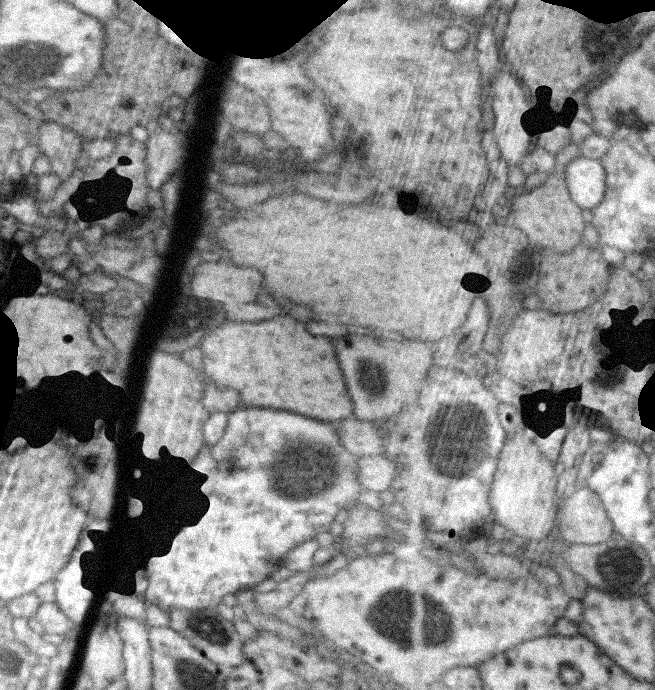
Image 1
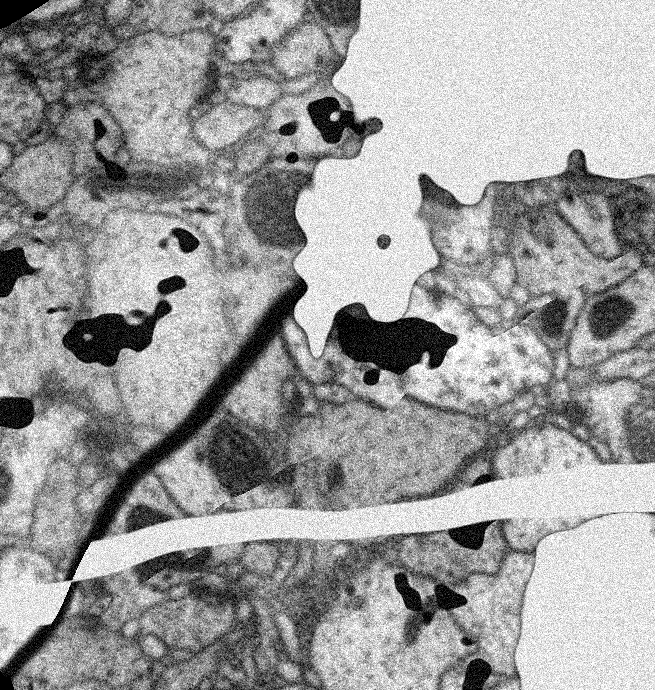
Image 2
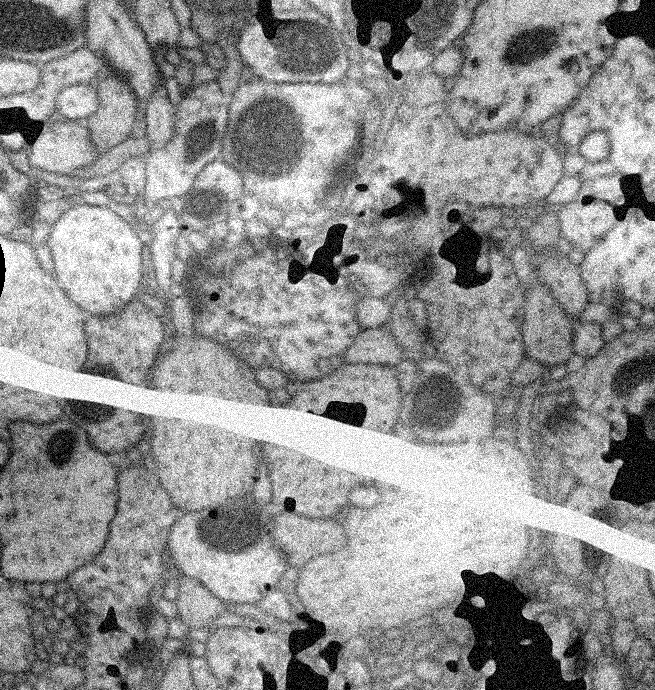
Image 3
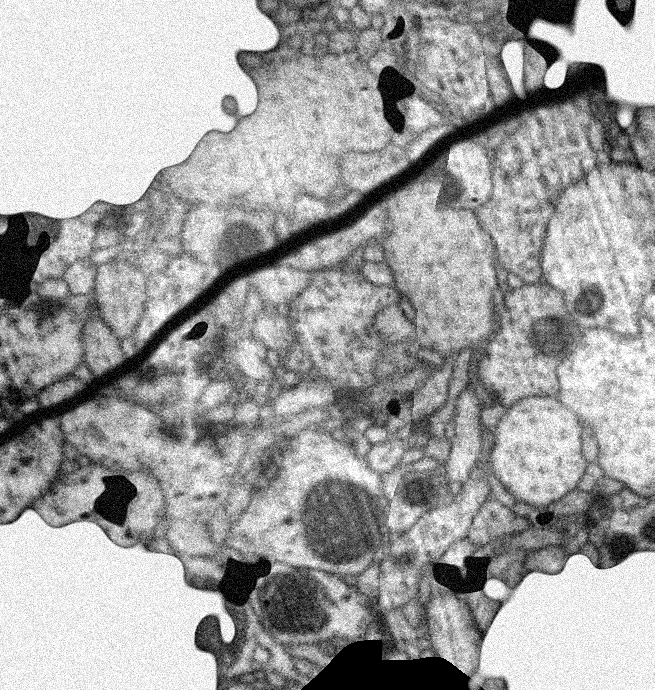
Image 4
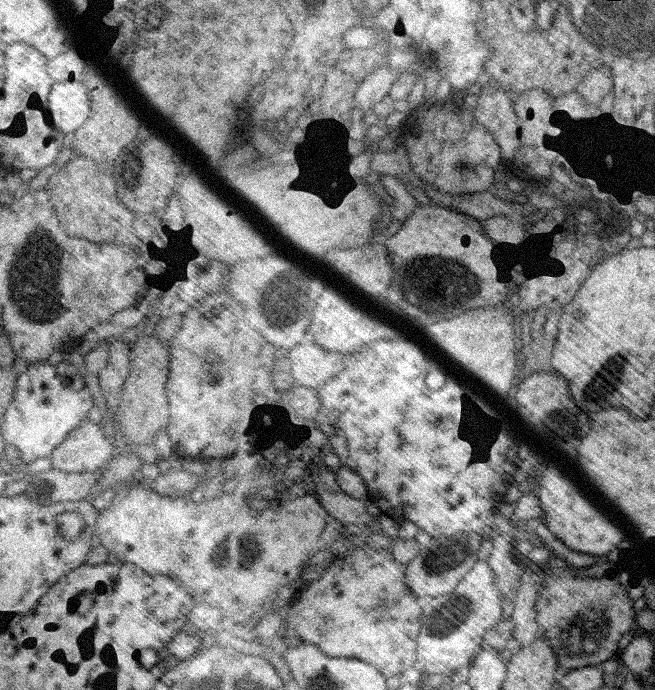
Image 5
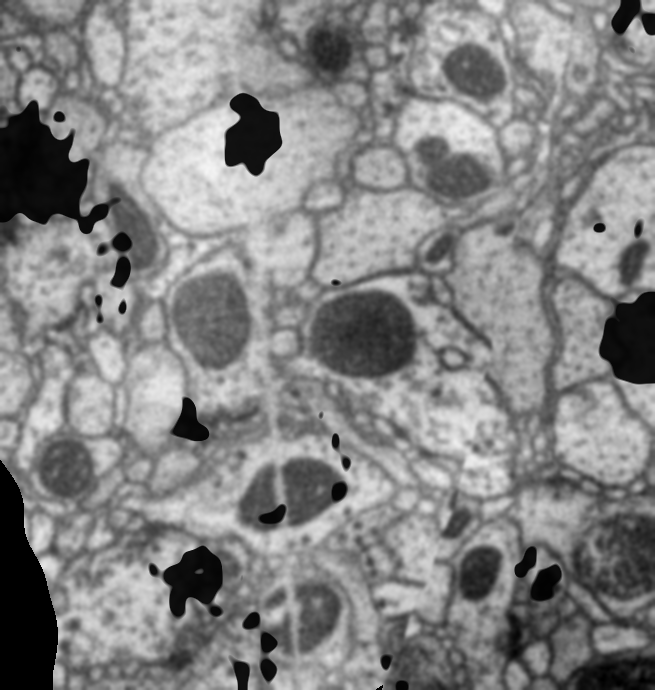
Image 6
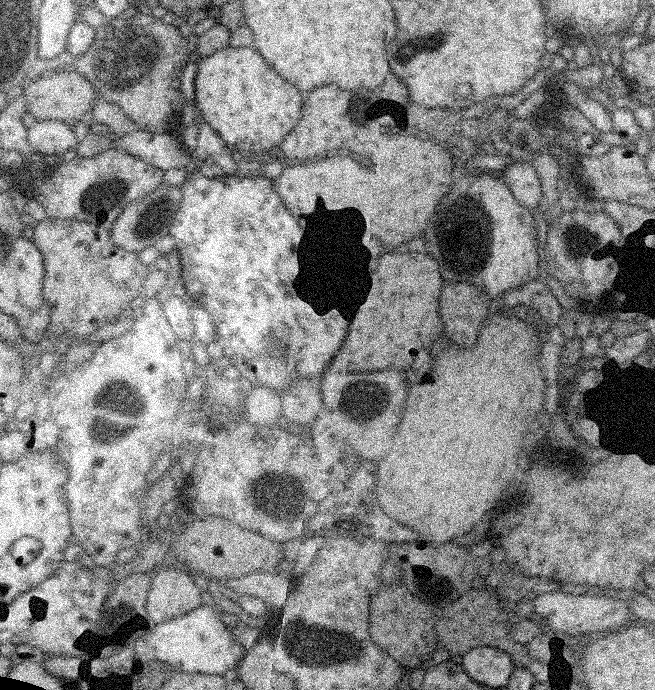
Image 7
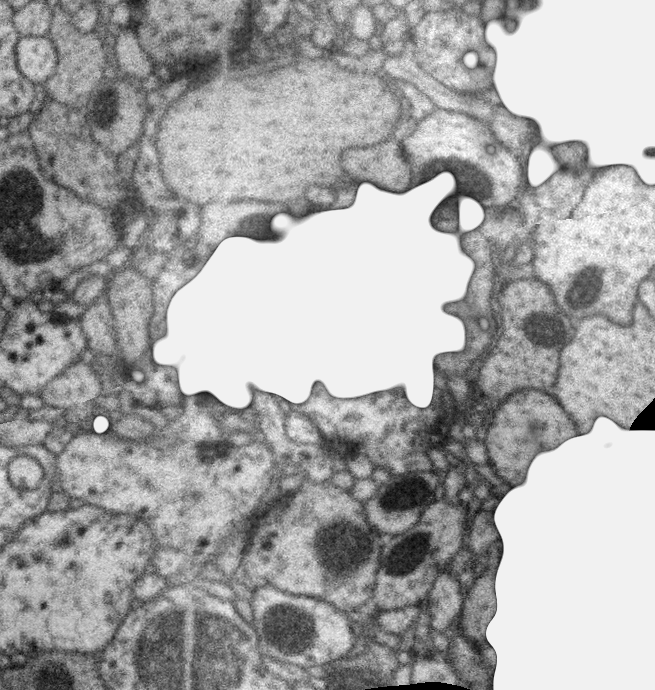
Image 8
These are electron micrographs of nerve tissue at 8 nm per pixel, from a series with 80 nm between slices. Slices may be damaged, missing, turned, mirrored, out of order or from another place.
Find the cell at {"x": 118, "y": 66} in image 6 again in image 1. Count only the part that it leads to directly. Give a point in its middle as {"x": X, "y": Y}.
{"x": 515, "y": 126}

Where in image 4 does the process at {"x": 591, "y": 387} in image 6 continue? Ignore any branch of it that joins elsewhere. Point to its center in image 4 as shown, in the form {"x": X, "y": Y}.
{"x": 537, "y": 455}

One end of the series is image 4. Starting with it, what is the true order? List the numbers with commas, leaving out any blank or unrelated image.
4, 3, 8, 5, 7, 1, 2, 6

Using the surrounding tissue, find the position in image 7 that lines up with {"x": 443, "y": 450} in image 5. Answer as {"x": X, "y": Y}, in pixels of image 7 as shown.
{"x": 258, "y": 245}

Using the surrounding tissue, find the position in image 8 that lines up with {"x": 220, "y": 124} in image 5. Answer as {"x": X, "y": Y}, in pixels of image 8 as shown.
{"x": 228, "y": 29}

